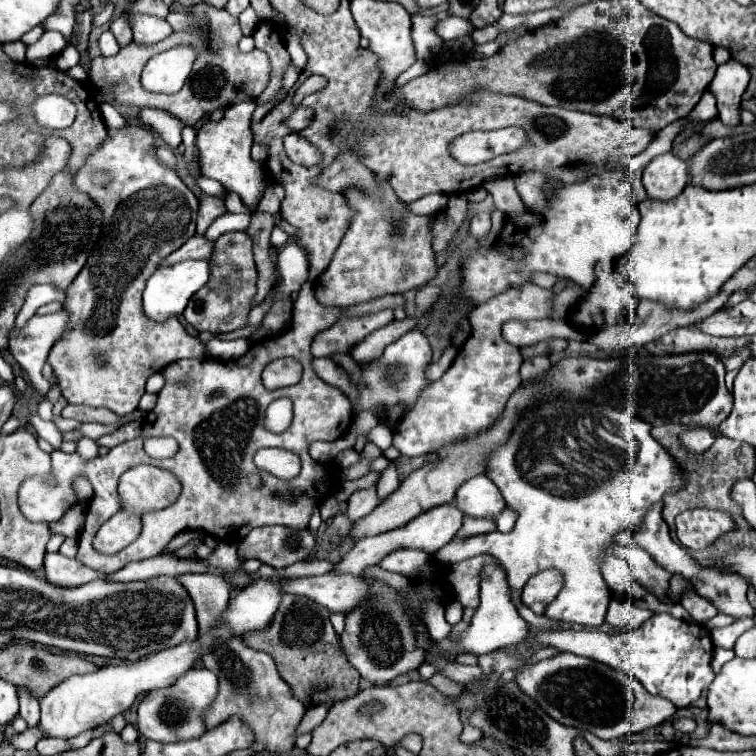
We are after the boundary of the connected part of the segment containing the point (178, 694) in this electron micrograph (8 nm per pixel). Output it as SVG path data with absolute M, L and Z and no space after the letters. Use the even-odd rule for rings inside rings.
M192 668L184 676L180 676L172 686L154 690L144 696L136 728L140 736L158 740L158 742L178 742L178 740L192 740L200 738L206 728L202 722L202 710L212 704L218 692L218 680L208 668Z

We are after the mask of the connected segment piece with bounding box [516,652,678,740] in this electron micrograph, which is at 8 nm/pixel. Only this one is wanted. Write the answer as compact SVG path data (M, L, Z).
M568 652L520 670L516 682L544 708L544 712L548 712L548 716L564 726L592 732L602 740L614 740L660 726L678 710L670 700L648 694L646 688L632 676L626 676L602 662Z

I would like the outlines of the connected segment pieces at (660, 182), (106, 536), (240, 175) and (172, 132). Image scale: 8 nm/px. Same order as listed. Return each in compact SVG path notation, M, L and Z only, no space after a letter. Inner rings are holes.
M672 152L654 156L644 168L642 184L650 198L672 200L676 198L688 180L688 164L676 158Z
M136 466L122 474L120 484L118 484L118 496L120 496L120 510L108 522L100 526L94 538L94 548L102 554L116 554L128 544L132 544L140 534L140 516L144 512L162 510L168 504L172 504L180 496L180 480L164 468Z
M246 100L244 104L236 104L224 110L224 116L216 122L206 122L196 136L196 146L200 152L200 172L208 178L218 180L228 192L238 192L246 206L256 206L256 200L262 196L262 166L250 158L250 146L254 142L254 134L250 128L250 118L256 108L254 100Z
M140 108L138 110L138 120L144 122L146 126L150 126L152 130L156 130L168 146L178 148L178 144L182 142L184 122L180 118L176 118L174 114L158 110L158 108Z

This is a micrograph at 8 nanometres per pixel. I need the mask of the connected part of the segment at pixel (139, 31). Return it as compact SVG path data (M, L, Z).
M148 14L130 16L130 24L132 24L134 40L138 44L156 44L172 34L172 28L166 20L160 20L156 16L148 16Z

